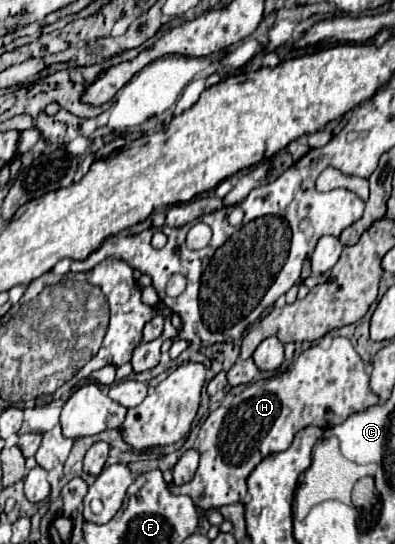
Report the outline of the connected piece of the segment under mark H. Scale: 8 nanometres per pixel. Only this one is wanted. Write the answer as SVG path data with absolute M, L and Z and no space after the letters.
M333 338L329 348L313 346L305 350L283 374L249 384L241 394L233 396L231 406L227 408L219 406L207 416L205 424L199 430L199 438L197 438L197 450L201 454L201 462L195 472L195 478L189 484L183 484L181 488L171 484L171 492L189 496L193 504L201 510L211 510L211 508L221 508L227 504L241 502L247 494L247 476L251 474L251 470L265 456L287 450L293 442L293 436L299 430L307 426L333 428L341 424L343 420L347 420L351 414L361 412L377 402L379 402L379 396L373 394L369 388L369 374L365 372L365 366L359 354L355 352L353 344L347 338Z

